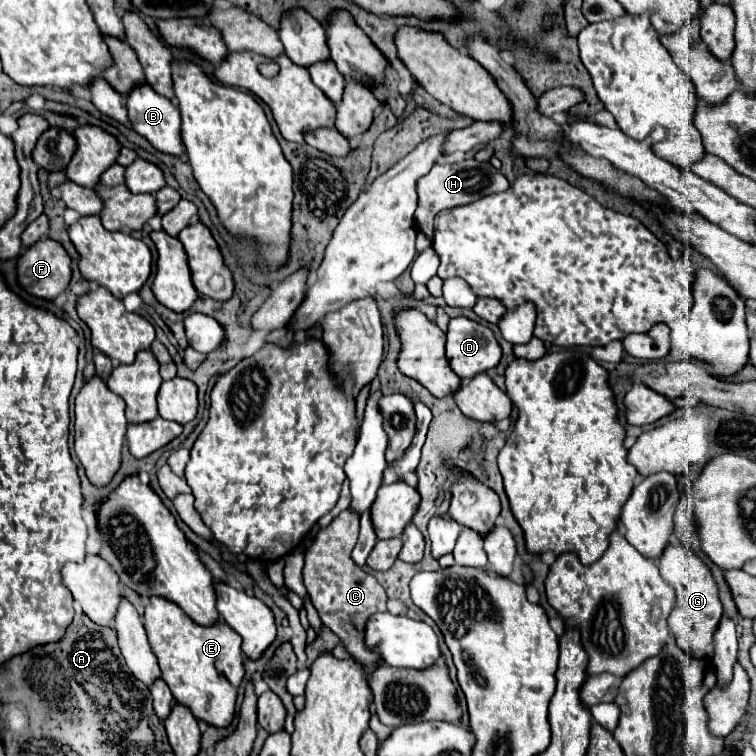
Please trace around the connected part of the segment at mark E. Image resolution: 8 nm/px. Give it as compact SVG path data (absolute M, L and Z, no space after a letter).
M150 597L144 609L144 627L174 701L184 703L196 719L226 727L234 717L236 689L244 677L240 635L222 621L202 627L164 597Z

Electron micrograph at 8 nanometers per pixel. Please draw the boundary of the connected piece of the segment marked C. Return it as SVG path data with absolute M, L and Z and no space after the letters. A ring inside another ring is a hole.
M342 511L328 527L320 529L314 537L314 543L306 549L306 563L304 563L304 585L312 597L312 605L320 613L320 619L326 627L330 627L350 651L354 659L366 663L368 667L384 665L378 659L378 651L370 651L366 645L366 619L378 611L388 611L386 607L386 591L376 583L376 579L366 573L362 567L354 563L352 549L358 539L358 513L356 511Z

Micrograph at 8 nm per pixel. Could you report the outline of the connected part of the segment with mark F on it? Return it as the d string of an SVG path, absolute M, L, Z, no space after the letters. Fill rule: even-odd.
M44 237L26 247L18 261L20 285L36 297L56 299L70 283L72 257L62 243Z

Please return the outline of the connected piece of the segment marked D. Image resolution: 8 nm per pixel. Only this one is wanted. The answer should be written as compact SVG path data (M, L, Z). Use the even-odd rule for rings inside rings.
M454 317L446 331L446 357L462 379L486 373L500 363L502 349L492 331L472 319Z

